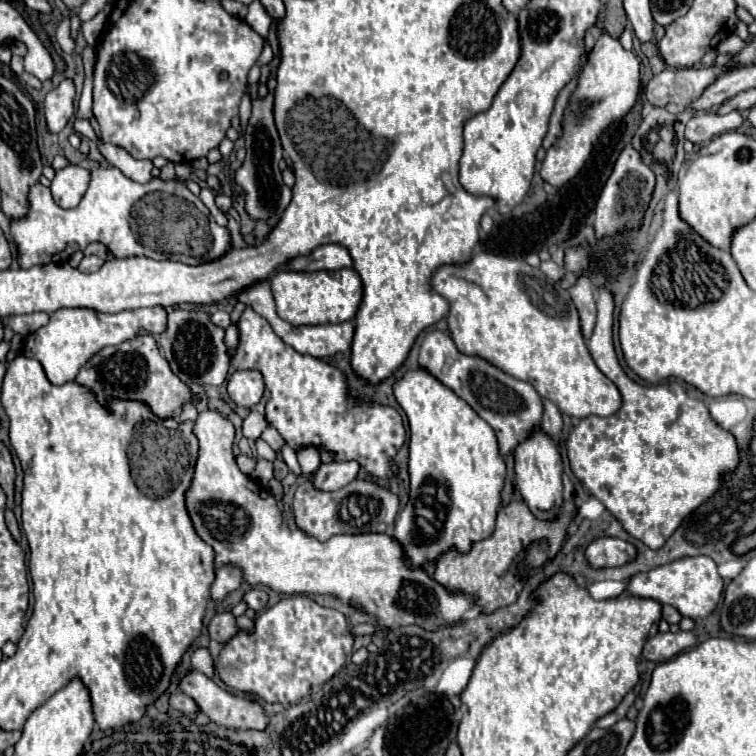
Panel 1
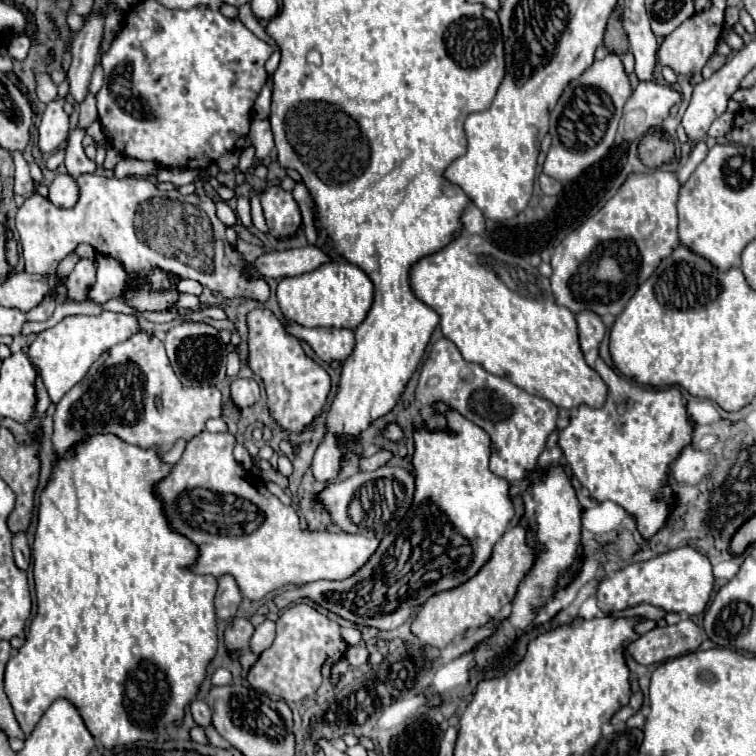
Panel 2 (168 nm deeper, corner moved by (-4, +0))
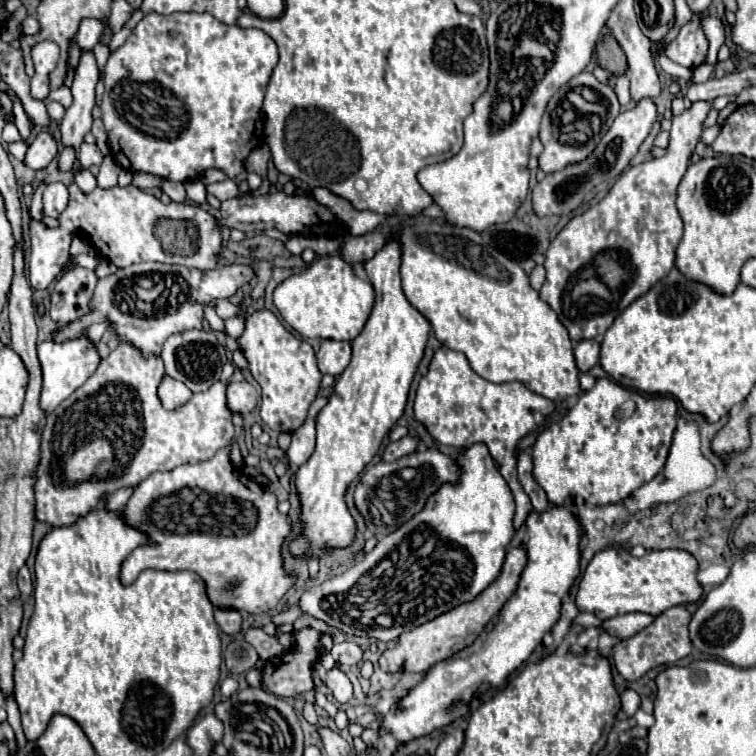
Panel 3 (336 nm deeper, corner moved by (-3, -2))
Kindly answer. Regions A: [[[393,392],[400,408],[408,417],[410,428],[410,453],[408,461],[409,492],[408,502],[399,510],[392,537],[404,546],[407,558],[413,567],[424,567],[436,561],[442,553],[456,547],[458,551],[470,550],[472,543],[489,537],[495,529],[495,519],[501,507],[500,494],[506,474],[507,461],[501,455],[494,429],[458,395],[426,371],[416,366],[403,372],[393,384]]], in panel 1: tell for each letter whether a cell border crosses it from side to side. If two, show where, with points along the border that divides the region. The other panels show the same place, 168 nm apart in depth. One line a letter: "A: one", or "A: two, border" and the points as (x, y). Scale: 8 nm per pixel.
A: one

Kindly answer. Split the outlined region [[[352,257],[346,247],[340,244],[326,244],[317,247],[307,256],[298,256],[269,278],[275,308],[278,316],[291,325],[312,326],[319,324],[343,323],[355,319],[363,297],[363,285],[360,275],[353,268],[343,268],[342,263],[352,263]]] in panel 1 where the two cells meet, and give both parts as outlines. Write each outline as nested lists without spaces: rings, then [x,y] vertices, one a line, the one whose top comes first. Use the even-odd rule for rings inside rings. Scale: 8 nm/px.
[[[326,244],[317,247],[307,256],[298,256],[286,264],[286,270],[335,271],[342,269],[342,263],[352,263],[352,257],[346,247],[340,244]]]
[[[283,268],[269,278],[269,284],[278,316],[297,326],[335,324],[353,320],[363,297],[362,279],[353,268],[335,271],[296,271]]]

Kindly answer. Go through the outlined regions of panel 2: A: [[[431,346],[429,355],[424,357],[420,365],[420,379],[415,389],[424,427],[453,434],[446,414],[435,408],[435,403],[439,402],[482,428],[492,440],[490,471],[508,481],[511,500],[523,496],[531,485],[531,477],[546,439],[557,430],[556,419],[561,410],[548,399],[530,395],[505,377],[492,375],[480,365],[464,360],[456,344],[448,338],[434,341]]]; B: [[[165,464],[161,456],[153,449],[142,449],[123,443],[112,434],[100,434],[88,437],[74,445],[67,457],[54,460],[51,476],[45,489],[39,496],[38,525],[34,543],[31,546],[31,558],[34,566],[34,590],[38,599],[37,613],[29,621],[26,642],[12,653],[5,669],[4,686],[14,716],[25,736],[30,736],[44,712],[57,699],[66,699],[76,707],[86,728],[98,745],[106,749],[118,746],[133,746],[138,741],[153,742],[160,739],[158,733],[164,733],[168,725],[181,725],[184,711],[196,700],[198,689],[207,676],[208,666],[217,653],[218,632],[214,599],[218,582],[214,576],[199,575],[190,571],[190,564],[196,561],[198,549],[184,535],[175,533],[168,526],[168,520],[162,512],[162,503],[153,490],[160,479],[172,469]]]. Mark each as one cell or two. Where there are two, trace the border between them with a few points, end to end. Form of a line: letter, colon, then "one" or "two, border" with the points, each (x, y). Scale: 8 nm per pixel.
A: one
B: one

